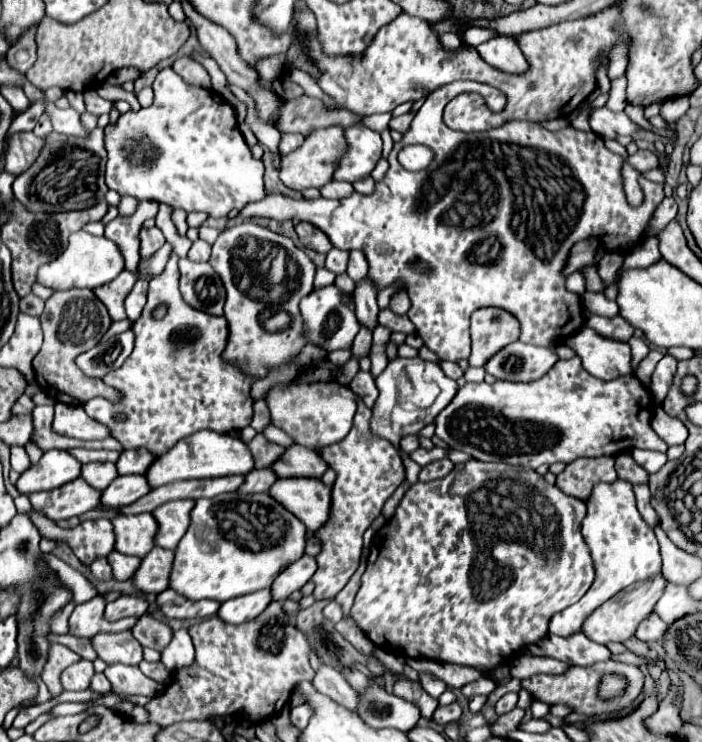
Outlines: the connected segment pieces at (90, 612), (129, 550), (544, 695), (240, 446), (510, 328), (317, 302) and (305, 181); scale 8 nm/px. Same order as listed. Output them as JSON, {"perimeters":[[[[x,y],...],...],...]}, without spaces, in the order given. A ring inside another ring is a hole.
{"perimeters":[[[[99,594],[85,604],[75,606],[71,618],[69,618],[69,634],[79,638],[92,638],[98,633],[121,632],[131,630],[137,622],[137,617],[122,619],[122,626],[112,626],[103,618],[105,612],[105,598]]],[[[137,514],[137,516],[115,516],[115,550],[123,554],[144,558],[155,548],[155,536],[159,530],[153,514]]],[[[607,660],[607,662],[601,662],[601,664],[571,668],[567,674],[561,674],[561,676],[555,676],[555,674],[535,674],[535,676],[523,680],[523,688],[529,690],[529,692],[533,694],[533,698],[539,698],[541,702],[545,702],[545,704],[549,704],[549,706],[553,706],[553,704],[565,704],[565,706],[569,706],[573,712],[585,714],[585,716],[621,710],[621,708],[625,708],[631,700],[635,700],[637,694],[641,692],[643,674],[641,674],[641,670],[639,670],[637,666],[621,664],[621,662],[615,662],[615,660]],[[601,664],[607,664],[607,668],[601,668]],[[607,674],[619,674],[619,676],[625,678],[625,682],[627,682],[625,692],[623,692],[621,696],[611,698],[611,700],[599,698],[599,684],[601,684],[601,678],[607,676]]],[[[199,430],[191,438],[177,442],[167,454],[159,456],[147,470],[147,478],[153,488],[175,482],[175,480],[193,480],[193,478],[219,478],[231,474],[249,474],[255,468],[251,450],[241,438],[231,434],[219,434],[211,430]]],[[[481,308],[471,316],[473,352],[469,366],[485,366],[503,346],[515,342],[519,336],[519,322],[499,308]]],[[[325,286],[323,290],[313,290],[303,302],[299,304],[301,316],[303,316],[303,336],[307,342],[333,352],[341,348],[351,348],[355,334],[359,332],[359,322],[355,318],[353,300],[343,296],[343,292],[337,286]]],[[[329,126],[323,130],[315,130],[311,136],[305,138],[303,146],[295,152],[281,158],[281,174],[279,178],[283,184],[291,190],[305,190],[305,188],[321,188],[331,180],[331,166],[335,166],[335,154],[343,150],[343,128],[341,126]]]]}

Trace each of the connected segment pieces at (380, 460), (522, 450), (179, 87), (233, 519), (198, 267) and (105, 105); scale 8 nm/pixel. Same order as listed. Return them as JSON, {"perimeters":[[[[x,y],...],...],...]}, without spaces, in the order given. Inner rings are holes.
{"perimeters":[[[[357,398],[357,412],[353,418],[353,426],[349,434],[335,444],[329,444],[319,450],[321,458],[329,462],[329,466],[337,472],[337,480],[333,484],[333,504],[331,516],[323,530],[319,530],[319,540],[323,542],[323,550],[317,556],[317,572],[313,576],[315,582],[315,600],[335,598],[339,590],[349,582],[355,574],[361,558],[363,546],[363,532],[371,526],[371,522],[381,514],[383,504],[387,498],[397,490],[397,486],[405,480],[405,470],[397,448],[379,438],[369,428],[371,410]]],[[[579,358],[557,360],[555,366],[539,380],[527,384],[503,382],[495,384],[465,384],[459,388],[451,404],[435,418],[435,434],[447,442],[447,446],[469,454],[481,462],[505,462],[511,466],[539,468],[541,464],[565,462],[571,464],[577,458],[599,458],[599,456],[617,456],[633,448],[659,450],[667,452],[667,444],[651,428],[653,416],[653,396],[639,382],[637,376],[619,376],[615,380],[603,382],[593,378],[583,370]]],[[[163,68],[155,82],[153,82],[153,92],[155,92],[155,100],[149,108],[141,108],[139,112],[127,112],[127,114],[121,114],[117,124],[109,124],[105,128],[105,146],[107,146],[107,152],[109,152],[109,160],[107,160],[107,172],[105,172],[105,182],[109,188],[117,190],[121,196],[129,194],[129,196],[135,196],[137,200],[155,200],[155,202],[163,202],[163,204],[169,204],[173,208],[183,208],[185,212],[205,212],[213,218],[223,218],[227,216],[231,210],[243,210],[247,204],[251,202],[257,202],[265,196],[265,188],[263,188],[263,162],[261,160],[255,160],[241,130],[239,130],[239,124],[237,124],[237,118],[235,118],[235,110],[233,106],[221,98],[217,92],[213,90],[207,90],[207,88],[201,88],[201,86],[191,86],[187,84],[179,74],[175,74],[171,68]]],[[[267,492],[261,494],[219,494],[215,498],[197,500],[191,512],[191,526],[175,550],[175,566],[171,572],[171,588],[191,600],[217,600],[225,602],[243,594],[271,588],[273,580],[295,560],[305,554],[305,524],[283,508]]],[[[181,258],[179,274],[179,290],[189,306],[213,316],[223,314],[225,288],[209,262],[191,262],[189,258]]],[[[85,92],[85,104],[87,104],[87,112],[91,114],[109,114],[113,108],[113,102],[101,98],[97,92]]]]}

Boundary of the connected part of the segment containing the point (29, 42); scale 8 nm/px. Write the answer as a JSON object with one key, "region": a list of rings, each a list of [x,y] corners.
{"region":[[[23,34],[19,40],[9,48],[7,52],[7,64],[11,64],[13,70],[27,74],[27,68],[37,60],[37,42],[35,38],[25,38]]]}

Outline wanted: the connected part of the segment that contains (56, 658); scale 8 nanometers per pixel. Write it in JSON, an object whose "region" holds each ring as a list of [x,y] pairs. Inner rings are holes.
{"region":[[[53,644],[49,648],[49,656],[47,656],[47,662],[43,666],[43,682],[47,684],[49,692],[53,692],[55,696],[61,692],[61,682],[59,682],[59,674],[73,662],[79,662],[81,656],[77,656],[73,650],[69,650],[67,646],[61,646],[61,644]]]}

